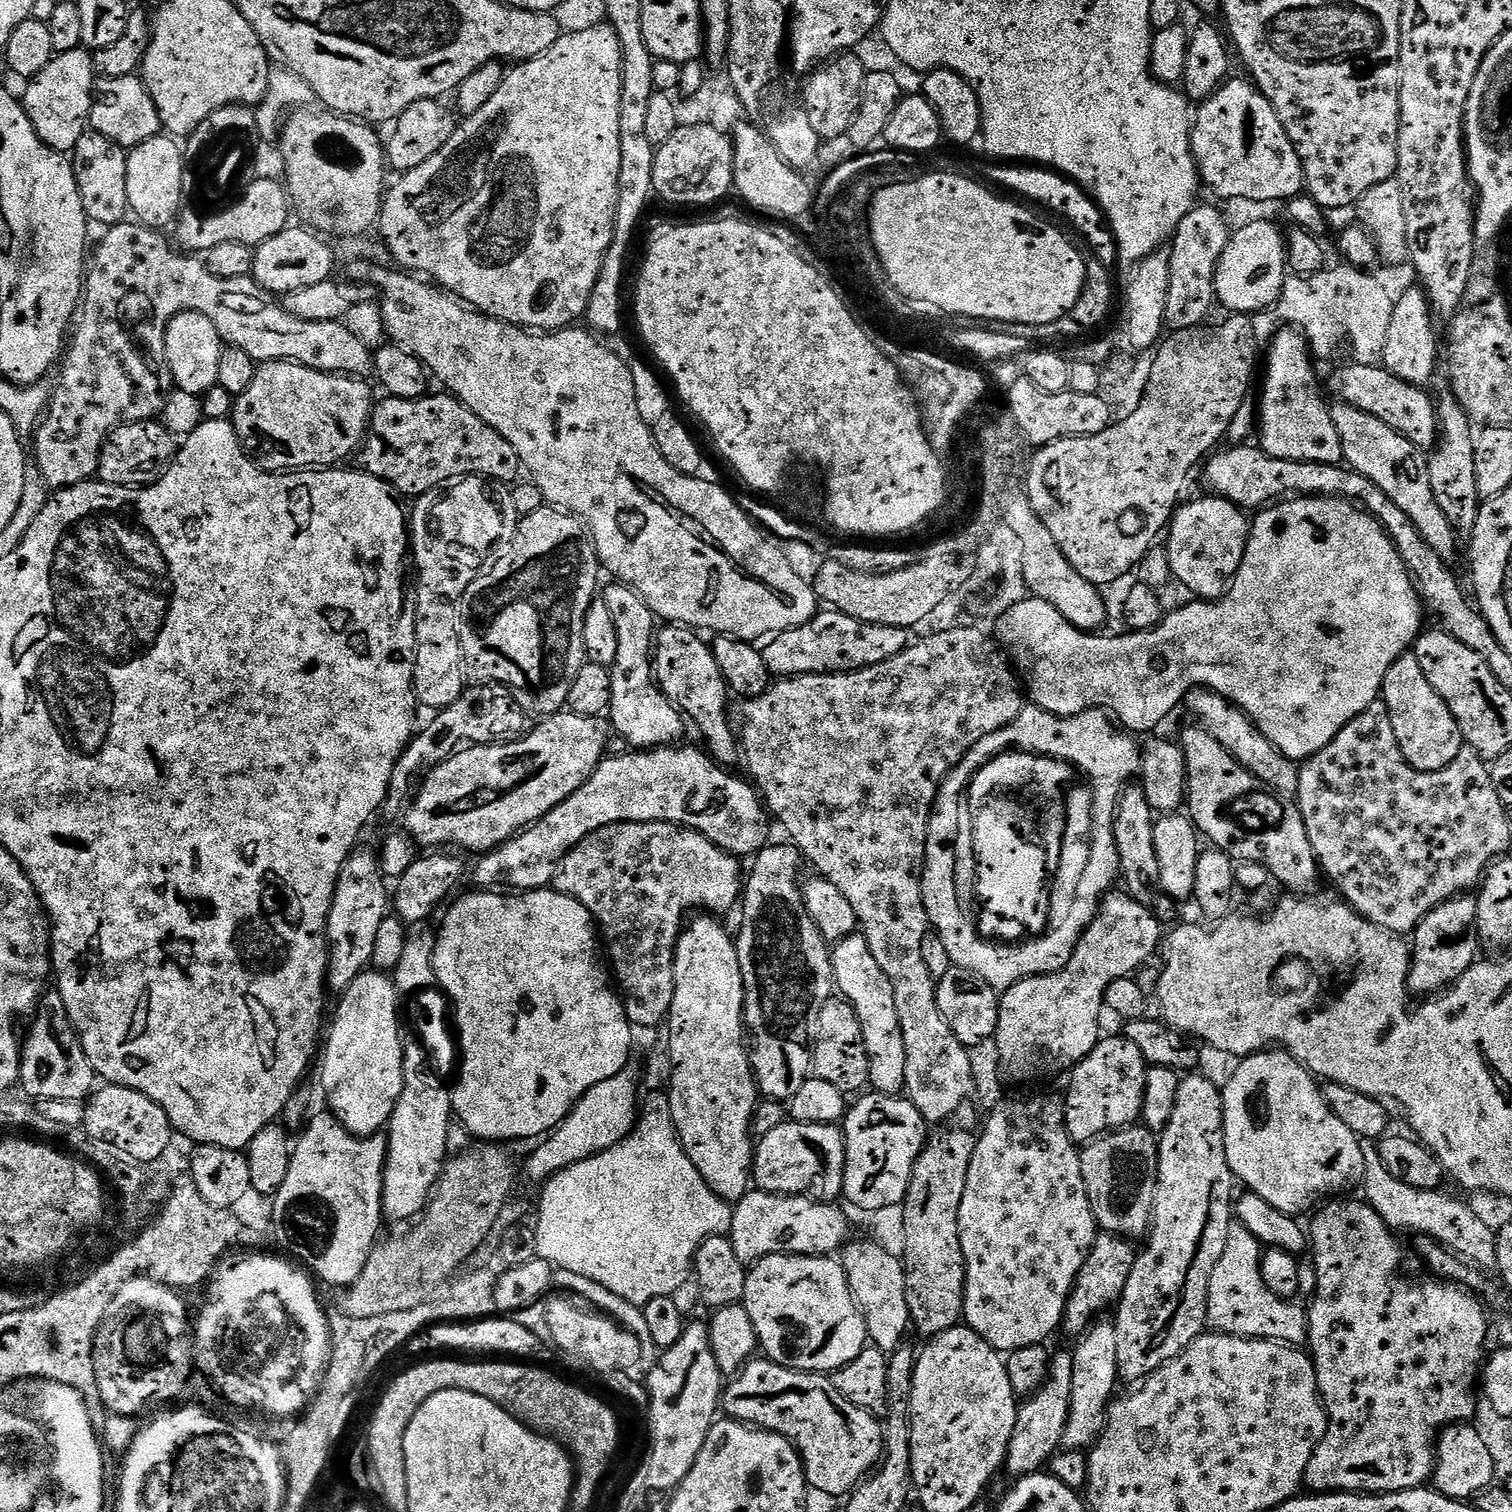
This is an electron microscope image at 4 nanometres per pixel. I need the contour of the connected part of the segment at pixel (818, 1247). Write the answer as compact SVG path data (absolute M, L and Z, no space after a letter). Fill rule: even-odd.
M750 1190L741 1200L735 1201L732 1210L732 1230L730 1239L734 1254L746 1265L767 1256L832 1256L839 1253L849 1243L848 1220L844 1212L832 1202L812 1200L809 1196L776 1196L772 1192Z

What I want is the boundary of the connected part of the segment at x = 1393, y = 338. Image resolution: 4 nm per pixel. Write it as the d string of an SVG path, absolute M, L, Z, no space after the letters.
M1415 287L1408 289L1401 297L1398 296L1393 303L1382 367L1404 382L1428 386L1436 372L1436 359L1442 356L1442 344L1440 346L1436 336L1432 320L1434 313L1428 297L1421 287Z

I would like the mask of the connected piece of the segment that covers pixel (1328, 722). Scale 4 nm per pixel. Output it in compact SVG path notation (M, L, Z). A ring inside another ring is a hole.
M1297 496L1295 498L1285 498L1271 506L1265 506L1255 513L1254 519L1250 524L1250 531L1248 534L1248 545L1246 546L1246 554L1242 558L1242 566L1238 570L1238 574L1232 579L1232 585L1228 588L1228 593L1220 600L1202 600L1199 598L1193 599L1193 604L1184 604L1181 608L1176 608L1167 613L1164 619L1161 620L1157 628L1150 632L1134 632L1131 630L1125 631L1125 636L1100 636L1104 634L1093 634L1084 632L1080 628L1075 628L1070 622L1066 622L1066 618L1062 618L1062 614L1058 614L1058 610L1054 610L1054 606L1050 606L1050 602L1042 602L1035 598L1029 598L1024 602L1019 602L1016 606L1011 606L1010 610L1006 610L1001 615L997 622L995 639L998 641L999 647L1006 653L1007 659L1010 661L1017 677L1026 685L1026 696L1035 707L1046 710L1051 716L1077 716L1091 708L1101 709L1111 714L1129 733L1137 734L1136 732L1152 732L1176 707L1185 703L1188 693L1195 688L1209 688L1212 692L1217 692L1222 698L1226 698L1236 708L1240 708L1250 719L1256 724L1256 729L1266 737L1267 740L1277 748L1280 753L1284 755L1287 760L1293 762L1303 762L1310 759L1314 754L1318 754L1318 750L1322 750L1338 735L1347 724L1354 718L1358 718L1358 714L1366 711L1371 704L1377 703L1381 699L1384 690L1384 679L1390 670L1390 666L1394 666L1394 662L1398 662L1400 656L1405 655L1415 645L1416 639L1420 637L1422 629L1425 627L1424 616L1426 617L1426 609L1424 601L1420 599L1420 594L1416 590L1416 581L1413 580L1411 572L1408 571L1407 566L1402 562L1402 558L1398 554L1398 550L1394 546L1394 542L1388 536L1388 532L1375 520L1369 512L1365 512L1359 504L1345 500L1338 496Z

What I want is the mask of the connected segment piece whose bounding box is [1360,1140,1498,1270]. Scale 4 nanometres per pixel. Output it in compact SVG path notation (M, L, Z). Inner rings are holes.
M1361 1140L1364 1179L1362 1193L1365 1201L1371 1205L1378 1216L1388 1222L1389 1228L1401 1233L1412 1232L1416 1236L1428 1236L1438 1244L1444 1245L1449 1252L1477 1269L1496 1268L1498 1246L1495 1227L1491 1228L1478 1213L1464 1203L1454 1200L1442 1190L1418 1190L1408 1186L1391 1174L1382 1163L1379 1147L1373 1140Z

